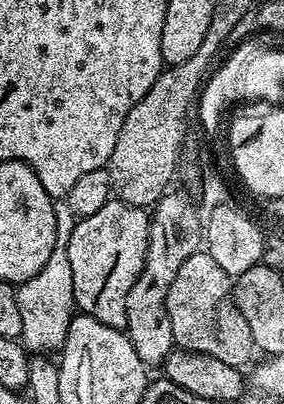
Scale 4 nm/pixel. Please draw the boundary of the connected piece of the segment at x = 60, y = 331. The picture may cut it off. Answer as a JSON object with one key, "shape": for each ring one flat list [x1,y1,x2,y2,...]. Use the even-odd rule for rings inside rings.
{"shape":[[57,205,55,217,57,218,55,249,51,257,47,257,47,265,43,265,43,269,39,269,35,277,17,287,19,314,23,316,20,342,33,353,60,352,75,314,71,261,67,261,67,245,71,241,75,216,69,207]]}

